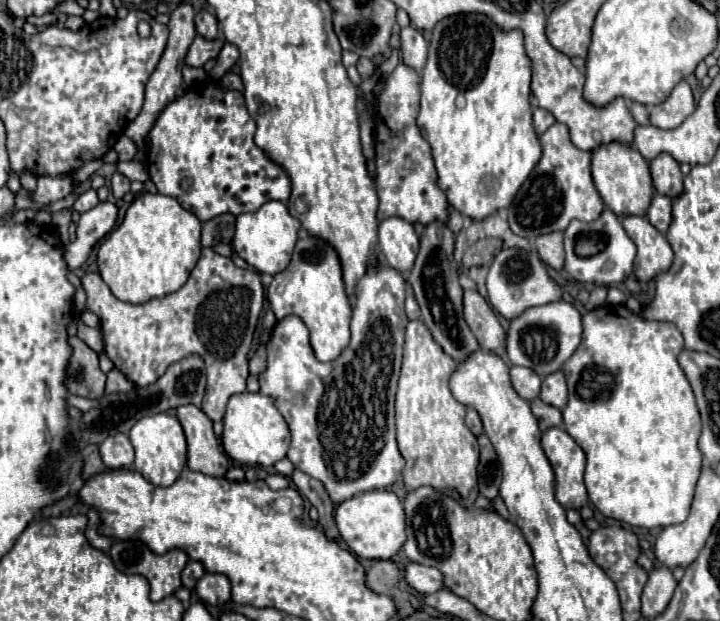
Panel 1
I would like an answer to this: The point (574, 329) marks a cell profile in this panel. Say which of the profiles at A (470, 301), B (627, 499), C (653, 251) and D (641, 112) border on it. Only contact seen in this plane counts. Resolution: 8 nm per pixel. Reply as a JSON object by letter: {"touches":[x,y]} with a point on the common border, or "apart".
{"A":{"touches":[504,343]},"B":{"touches":[579,343]},"C":"apart","D":"apart"}

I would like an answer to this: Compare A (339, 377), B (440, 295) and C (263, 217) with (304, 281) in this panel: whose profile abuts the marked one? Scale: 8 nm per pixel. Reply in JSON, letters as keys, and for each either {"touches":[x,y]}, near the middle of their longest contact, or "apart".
{"A":{"touches":[309,335]},"B":"apart","C":{"touches":[291,257]}}

